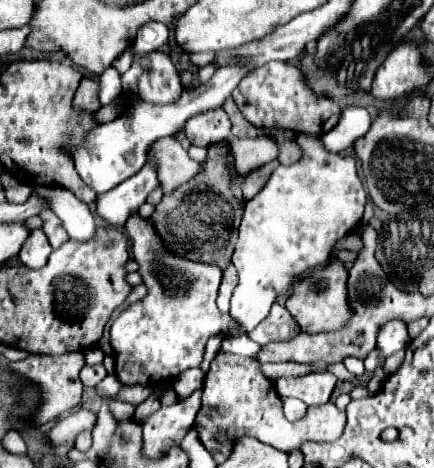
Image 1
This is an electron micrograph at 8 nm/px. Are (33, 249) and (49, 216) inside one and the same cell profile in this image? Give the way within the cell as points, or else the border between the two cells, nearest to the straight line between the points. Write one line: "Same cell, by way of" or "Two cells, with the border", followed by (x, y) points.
Two cells, with the border (42, 229), (46, 233), (47, 239), (49, 240), (49, 243), (52, 245), (52, 248), (54, 250)

